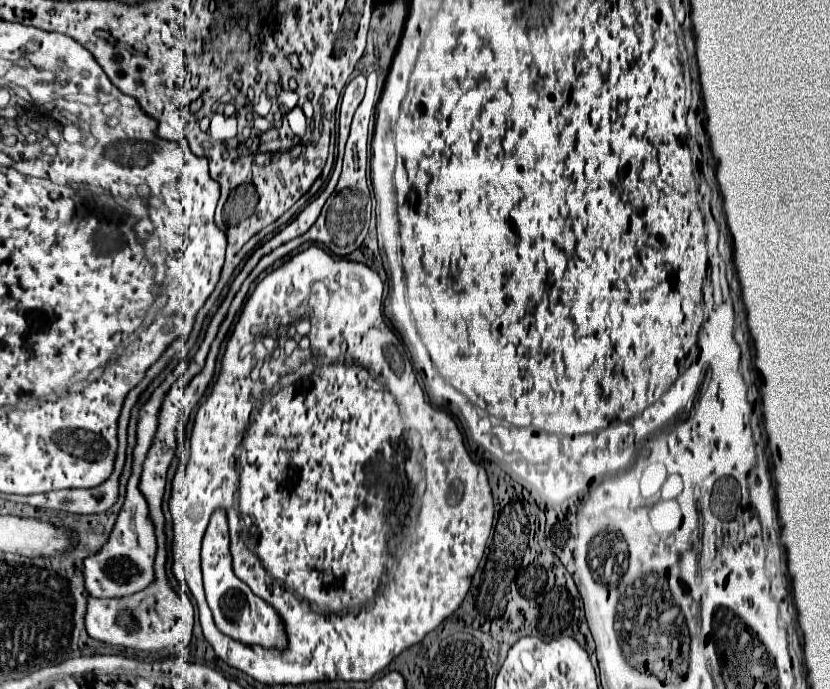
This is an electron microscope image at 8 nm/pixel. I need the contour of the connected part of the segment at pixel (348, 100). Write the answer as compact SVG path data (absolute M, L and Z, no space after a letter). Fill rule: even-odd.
M358 75L354 77L346 91L344 91L344 97L342 97L342 109L340 109L340 133L338 133L338 145L342 149L342 145L346 143L348 139L348 133L350 133L350 123L352 123L352 115L354 111L358 109L358 105L362 103L362 97L364 97L364 89L366 89L366 77L364 75Z

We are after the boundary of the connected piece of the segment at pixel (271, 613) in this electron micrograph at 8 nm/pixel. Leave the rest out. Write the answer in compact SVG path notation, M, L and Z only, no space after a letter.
M216 509L210 517L208 529L202 539L202 573L204 573L204 589L208 607L212 611L216 627L236 639L244 645L260 645L264 649L286 649L288 635L286 625L280 619L280 613L252 593L252 589L240 581L232 569L232 557L230 557L230 533L228 533L228 517L224 509Z

